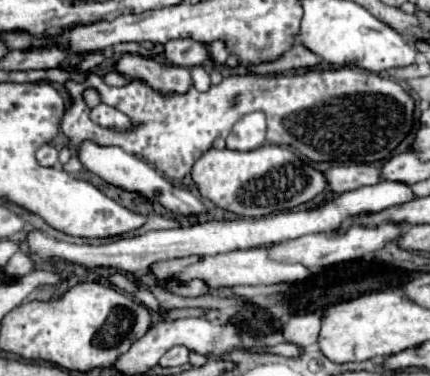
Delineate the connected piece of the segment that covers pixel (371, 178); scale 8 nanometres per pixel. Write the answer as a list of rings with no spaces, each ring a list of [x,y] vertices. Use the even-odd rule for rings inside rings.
[[[354,162],[333,164],[325,172],[325,180],[327,180],[327,190],[331,190],[333,194],[341,194],[341,192],[357,190],[361,186],[369,186],[369,184],[381,182],[377,166]]]

